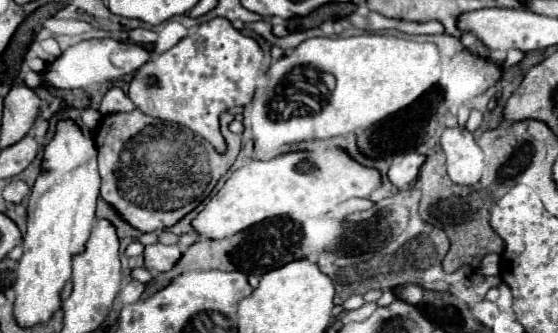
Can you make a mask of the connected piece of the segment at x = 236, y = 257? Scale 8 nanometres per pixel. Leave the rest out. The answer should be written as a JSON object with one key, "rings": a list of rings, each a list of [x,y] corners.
{"rings":[[[272,218],[272,220],[264,220],[236,236],[230,238],[222,238],[222,240],[210,240],[210,238],[200,238],[198,242],[194,242],[188,250],[184,250],[182,258],[178,260],[178,264],[174,264],[174,268],[160,272],[152,278],[152,282],[146,284],[146,290],[142,294],[142,298],[150,298],[154,292],[162,290],[166,284],[170,284],[170,280],[178,274],[190,272],[190,270],[240,270],[246,276],[248,274],[256,274],[262,276],[274,268],[280,268],[296,258],[300,258],[298,254],[298,246],[300,246],[300,238],[302,238],[302,226],[300,222],[294,222],[290,218]]]}

